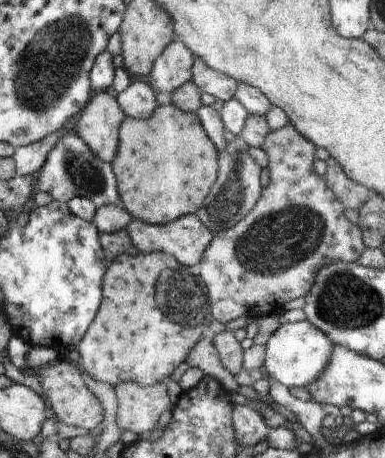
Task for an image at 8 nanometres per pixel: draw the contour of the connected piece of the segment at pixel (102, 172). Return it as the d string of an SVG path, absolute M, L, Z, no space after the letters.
M67 133L58 138L57 143L45 161L44 167L35 175L35 190L49 193L53 200L67 204L77 197L89 199L96 209L103 205L122 205L119 183L115 183L115 171L112 165L101 161L101 158L85 145L85 141L75 133Z

